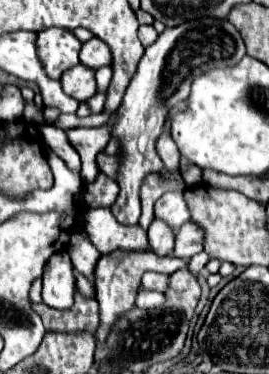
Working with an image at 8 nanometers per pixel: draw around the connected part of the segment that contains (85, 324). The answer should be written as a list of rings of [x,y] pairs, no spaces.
[[[75,292],[75,304],[69,310],[53,310],[53,308],[49,308],[45,304],[37,304],[37,302],[31,302],[31,304],[33,304],[31,308],[41,316],[45,328],[51,332],[91,332],[95,336],[95,330],[99,328],[99,304],[97,304],[97,300],[87,298],[79,292]]]

